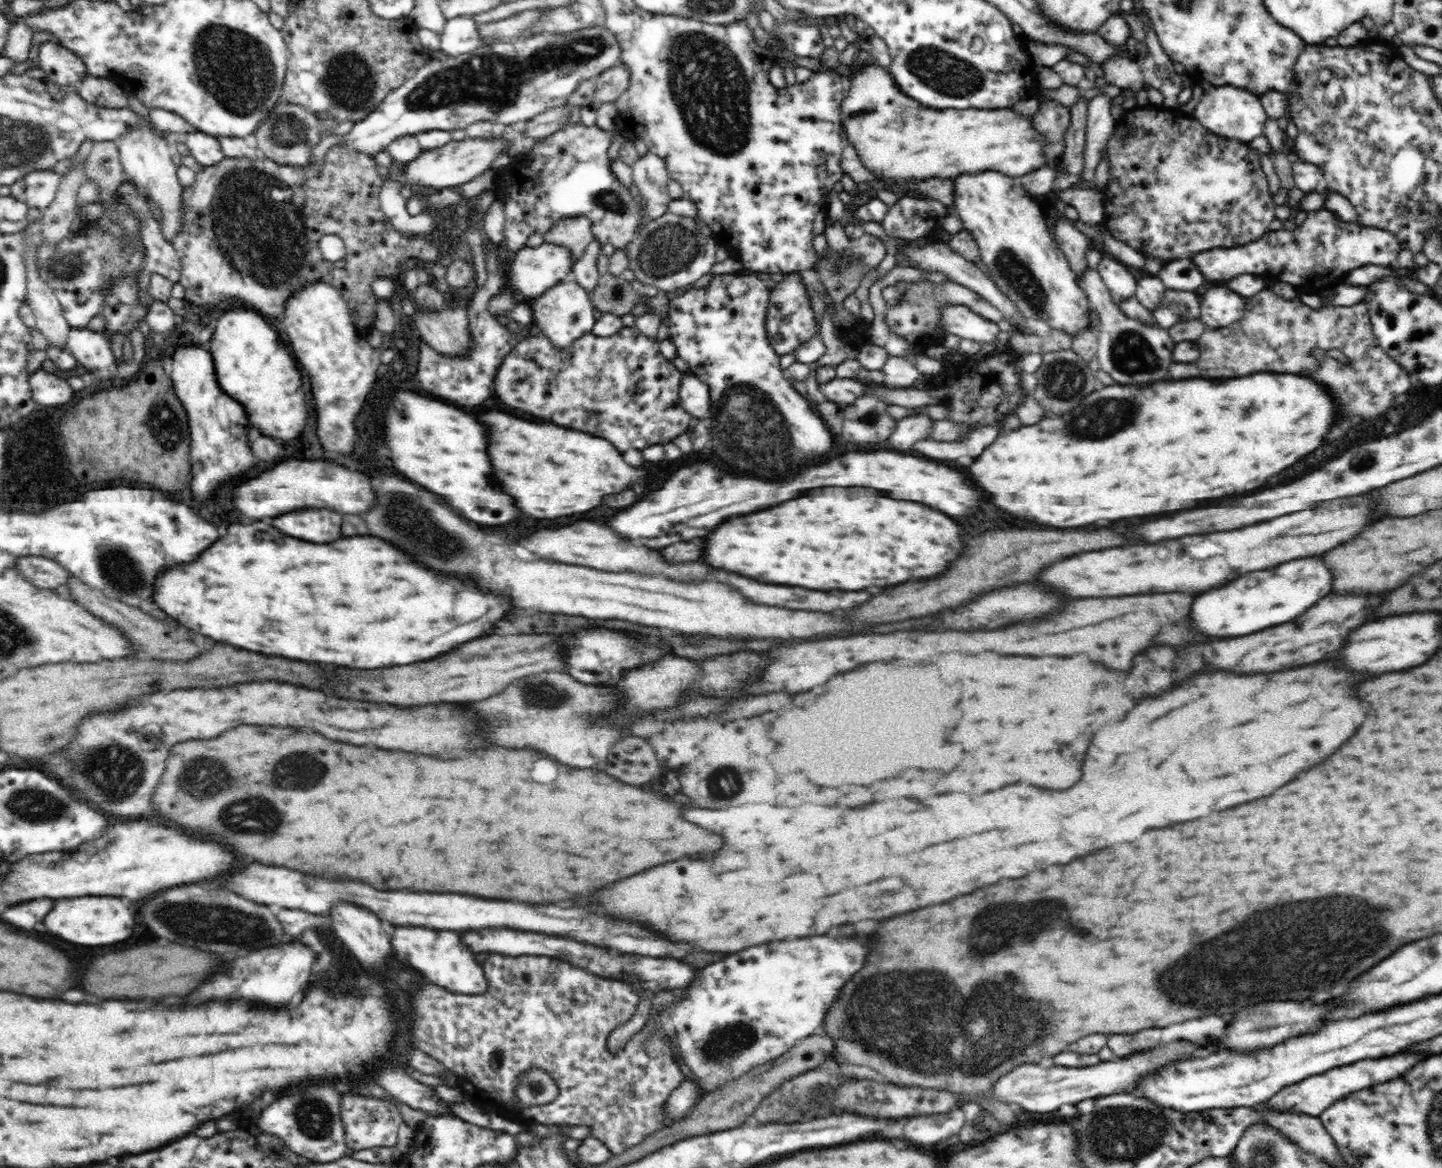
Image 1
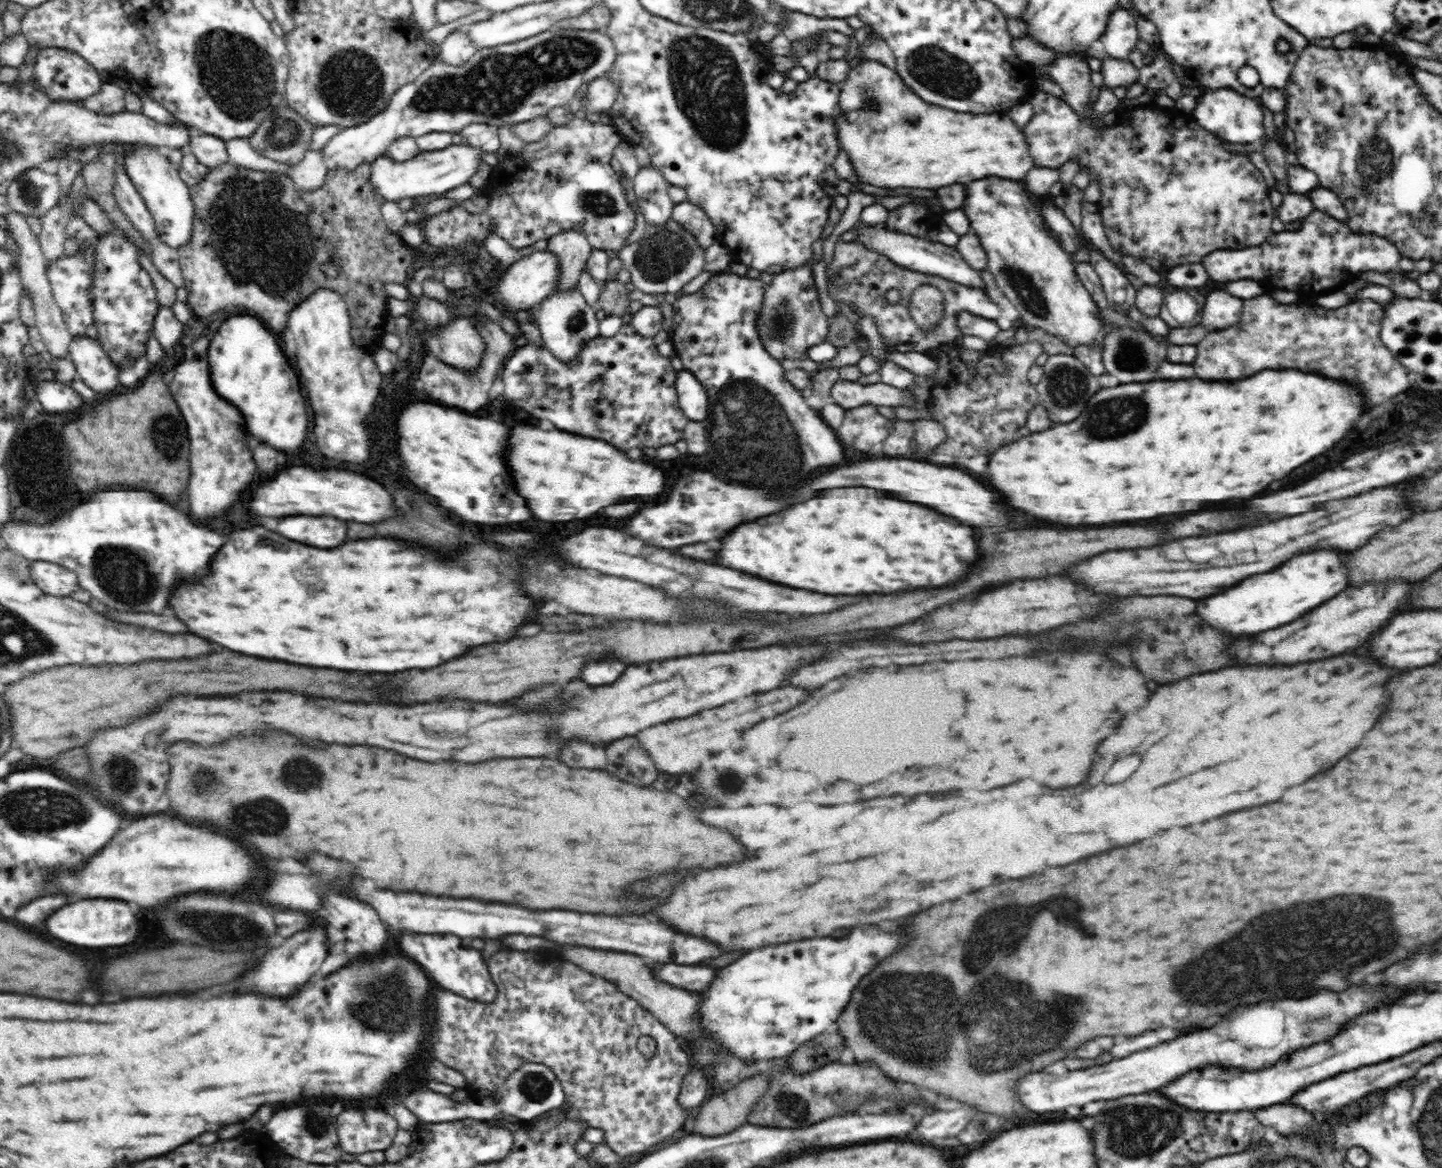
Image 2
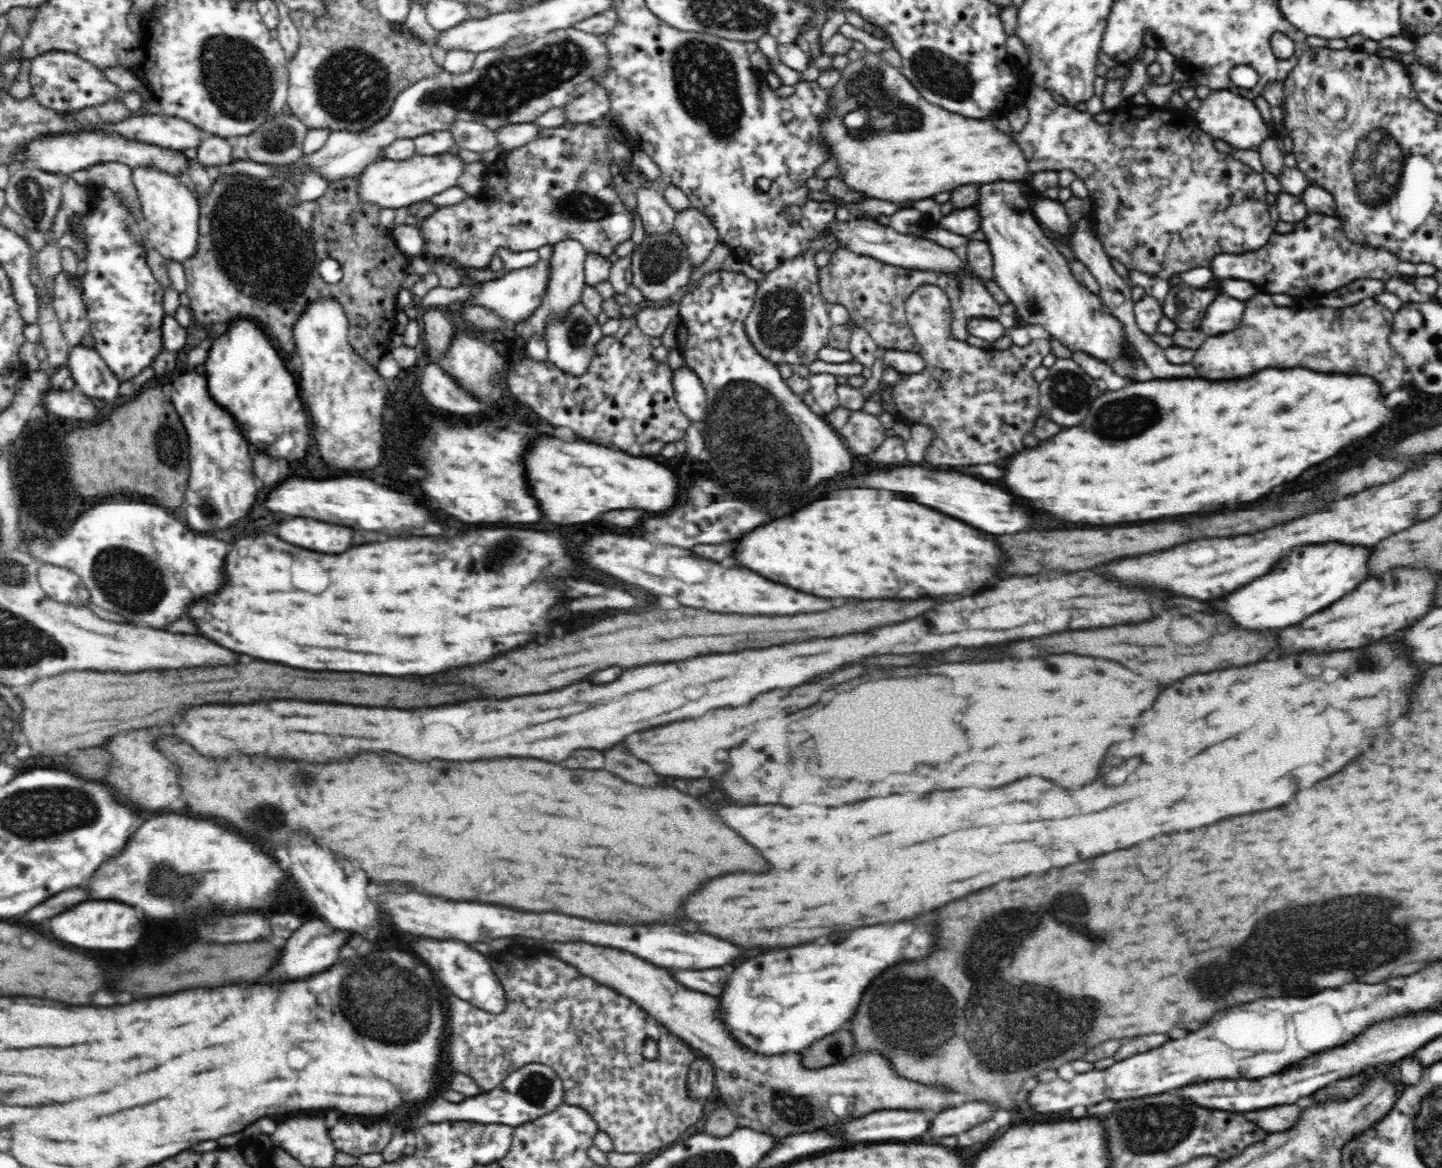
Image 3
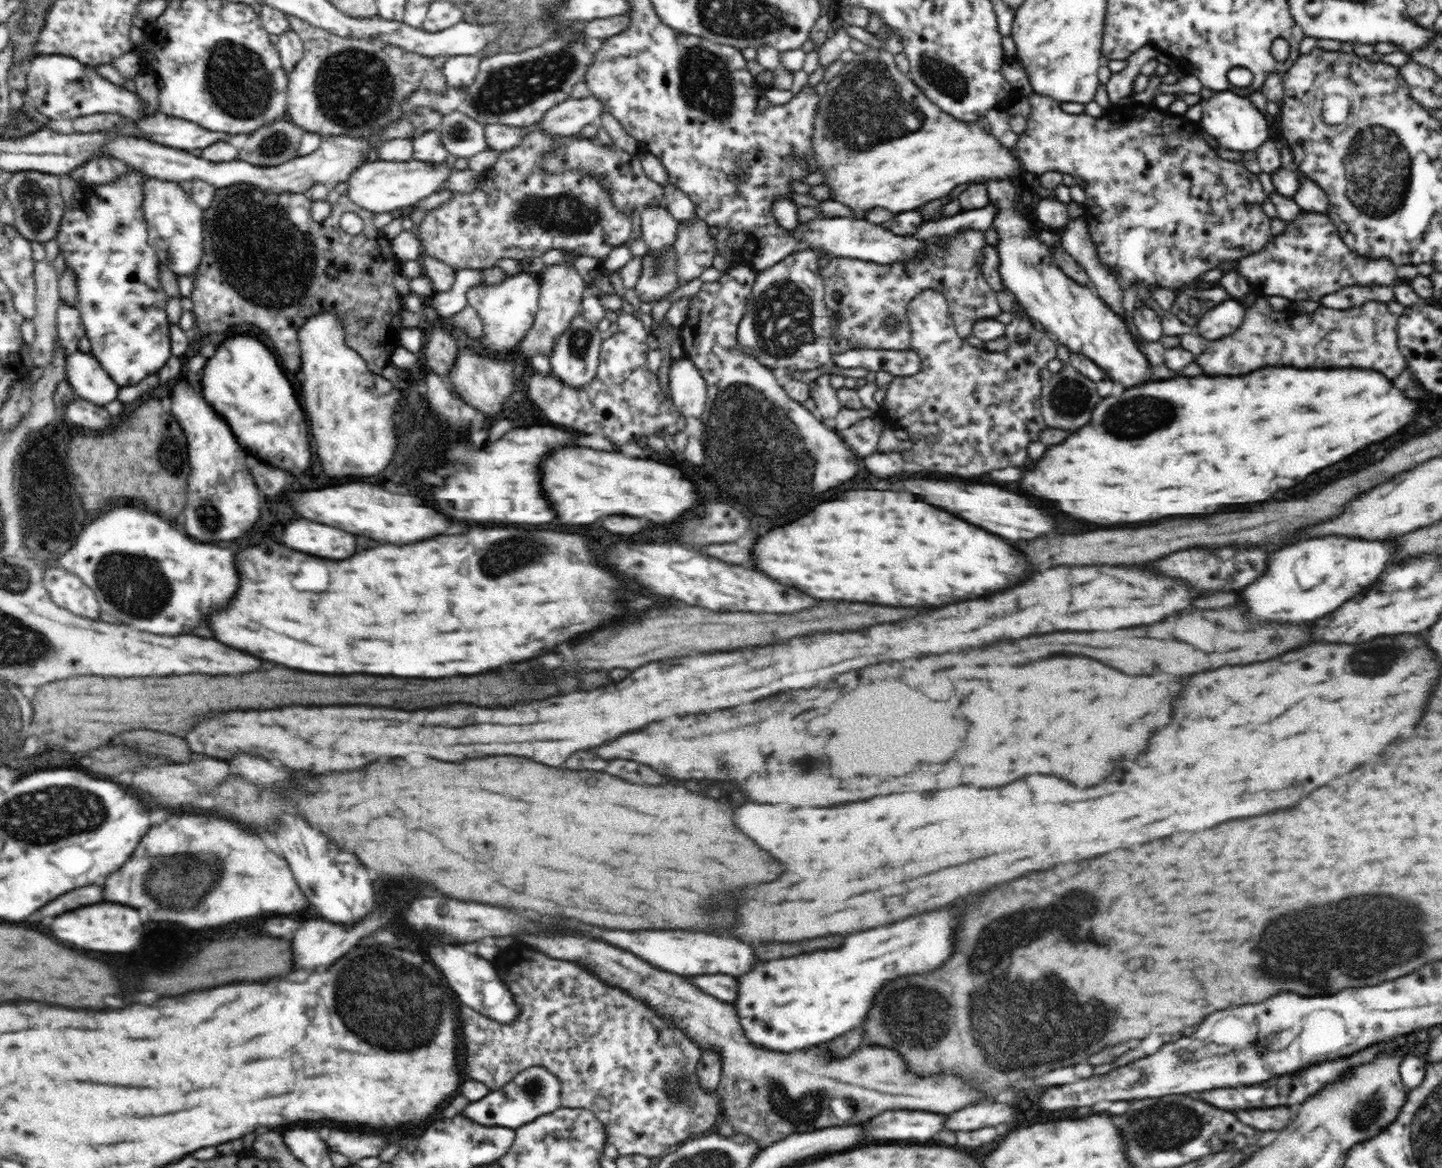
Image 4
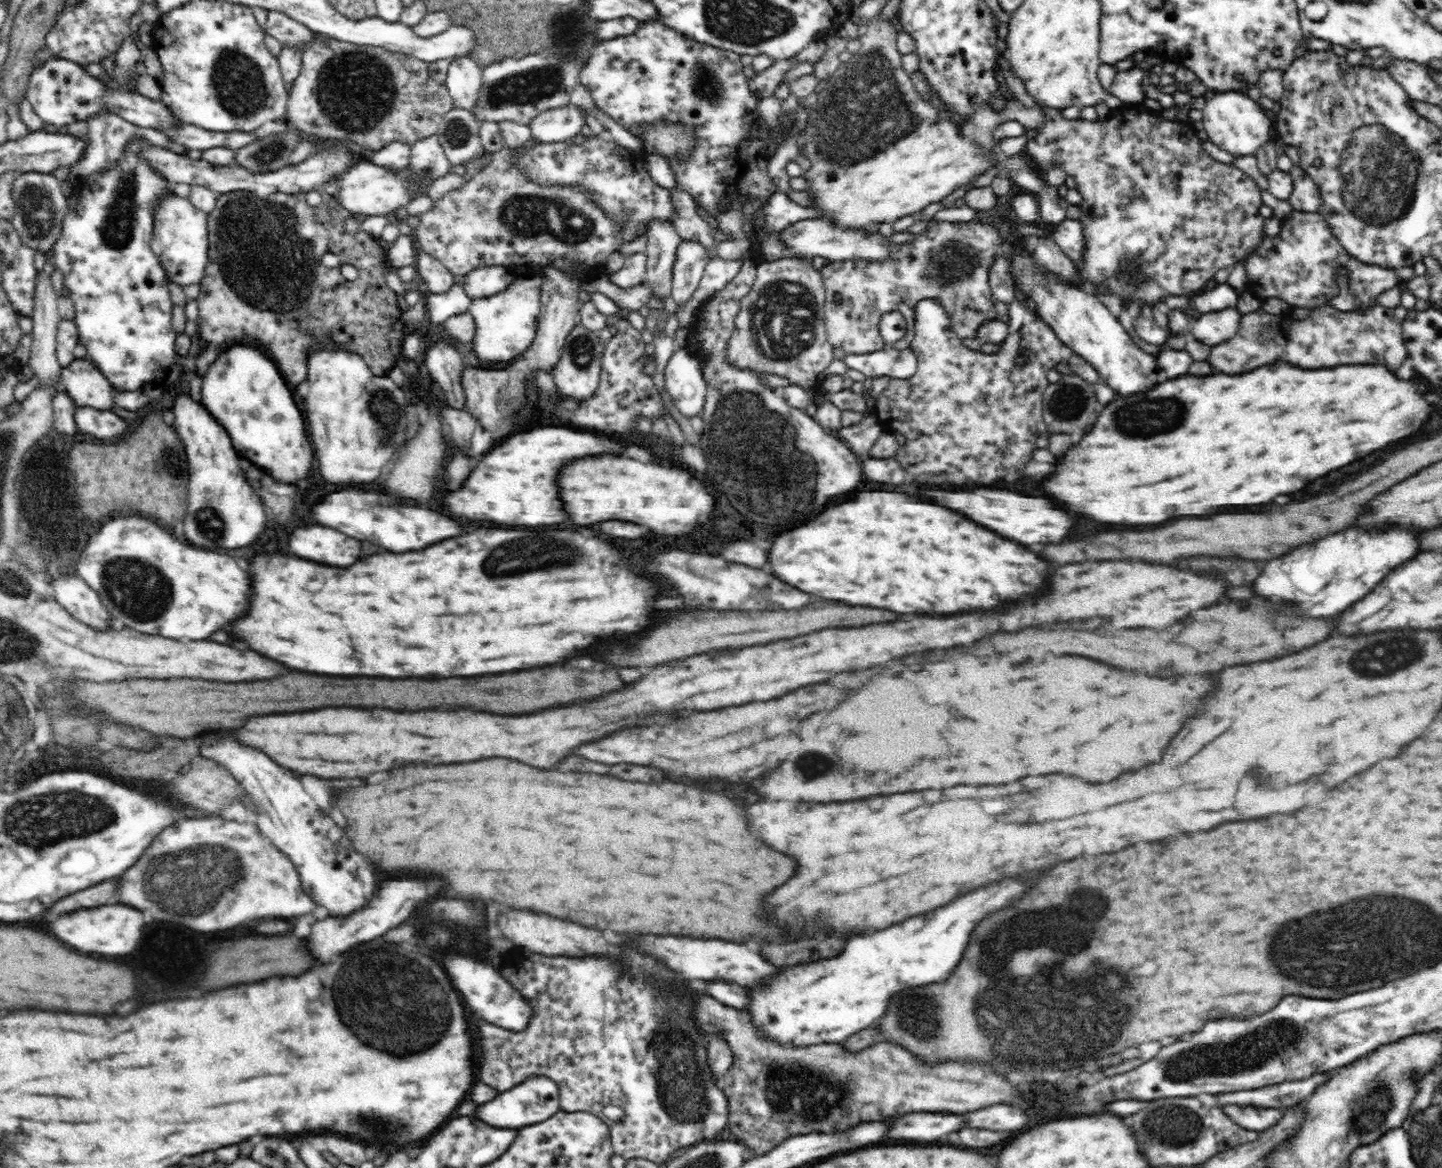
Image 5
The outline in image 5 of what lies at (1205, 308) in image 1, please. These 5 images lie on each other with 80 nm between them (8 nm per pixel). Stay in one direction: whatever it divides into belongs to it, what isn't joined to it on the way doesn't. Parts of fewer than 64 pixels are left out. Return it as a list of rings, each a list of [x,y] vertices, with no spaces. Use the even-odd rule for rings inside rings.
[[[1236,307],[1218,310],[1214,314],[1204,313],[1191,323],[1192,336],[1206,346],[1218,346],[1230,340],[1240,326],[1242,314]]]

